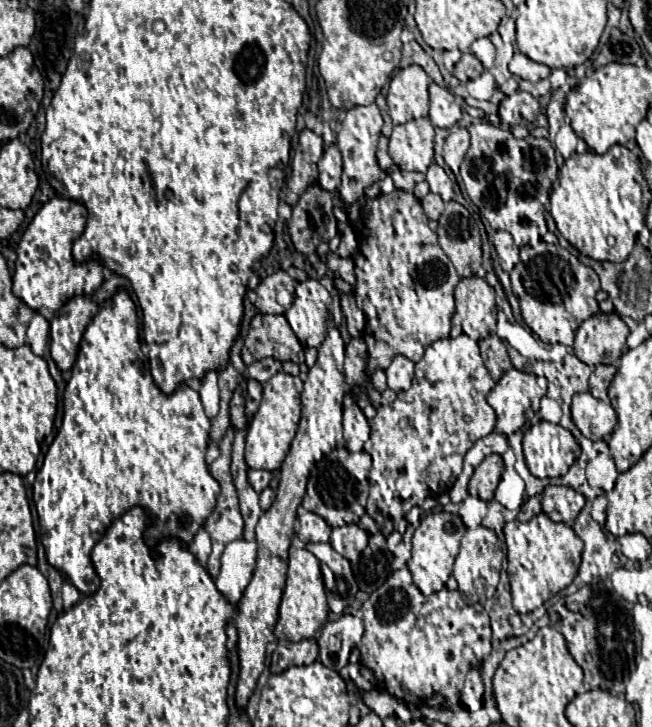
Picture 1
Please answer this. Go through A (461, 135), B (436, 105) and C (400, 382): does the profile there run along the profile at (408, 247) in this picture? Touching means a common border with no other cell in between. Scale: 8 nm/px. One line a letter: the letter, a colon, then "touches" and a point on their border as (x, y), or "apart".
A: apart
B: apart
C: touches (401, 355)

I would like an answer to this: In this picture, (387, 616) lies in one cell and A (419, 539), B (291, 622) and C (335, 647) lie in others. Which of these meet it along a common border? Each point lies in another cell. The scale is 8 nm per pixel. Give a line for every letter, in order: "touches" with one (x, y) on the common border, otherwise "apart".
A: touches (417, 586)
B: apart
C: touches (363, 630)

